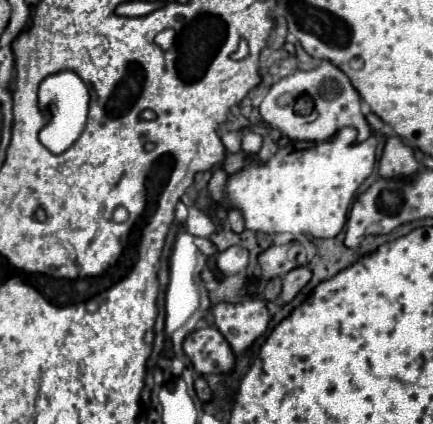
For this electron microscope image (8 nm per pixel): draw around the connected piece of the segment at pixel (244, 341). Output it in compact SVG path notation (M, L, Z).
M262 299L242 303L218 303L212 307L214 325L234 353L246 351L268 329L268 309Z

